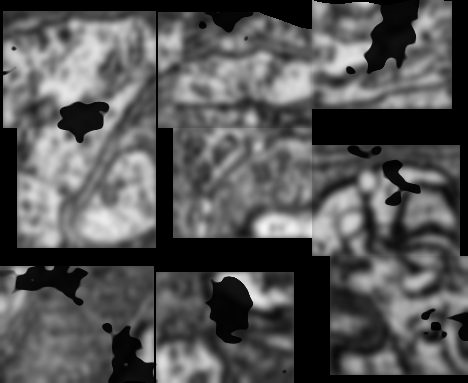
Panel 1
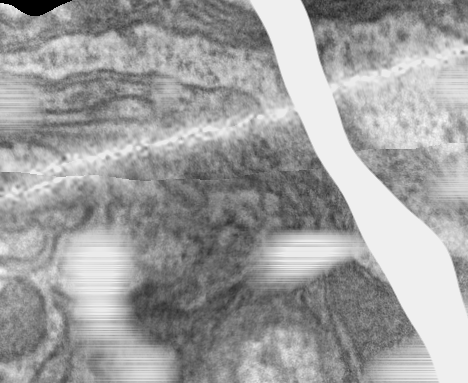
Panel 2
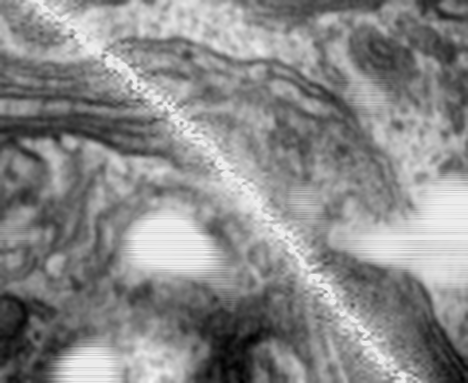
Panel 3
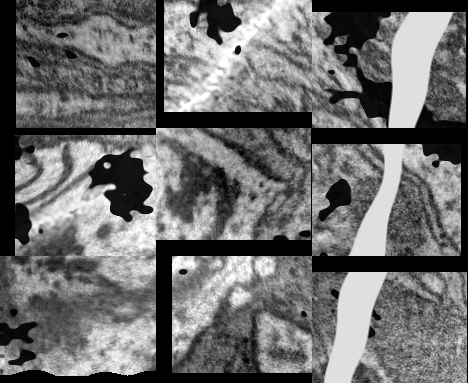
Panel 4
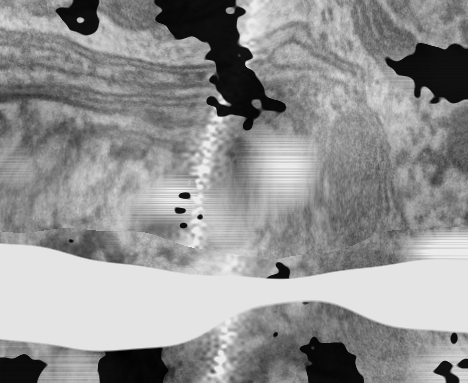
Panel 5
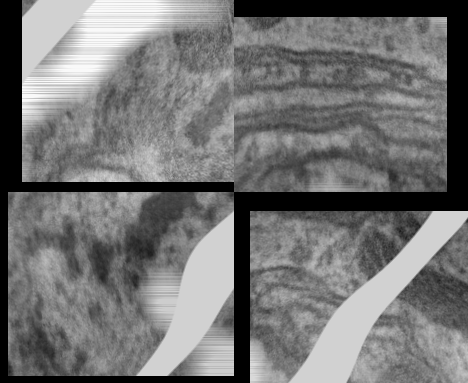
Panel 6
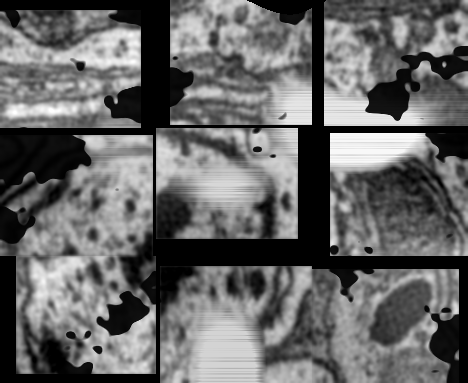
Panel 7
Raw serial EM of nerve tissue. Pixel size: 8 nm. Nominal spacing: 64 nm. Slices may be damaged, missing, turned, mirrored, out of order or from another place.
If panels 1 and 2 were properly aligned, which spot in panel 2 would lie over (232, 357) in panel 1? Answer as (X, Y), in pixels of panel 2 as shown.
(225, 338)

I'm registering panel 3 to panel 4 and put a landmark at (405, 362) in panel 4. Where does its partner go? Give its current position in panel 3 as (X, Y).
(363, 368)

